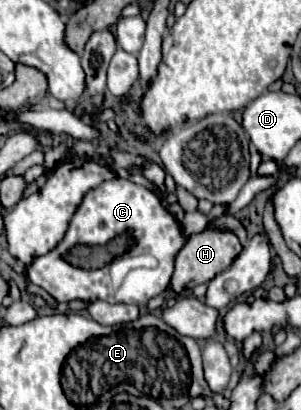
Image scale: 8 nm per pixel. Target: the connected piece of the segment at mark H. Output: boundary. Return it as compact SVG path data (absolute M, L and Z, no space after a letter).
M205 227L201 233L189 235L183 249L175 259L175 275L171 279L171 287L175 293L181 293L187 287L195 287L199 283L209 283L217 273L225 271L231 261L241 253L241 243L233 231L221 231L213 227Z

